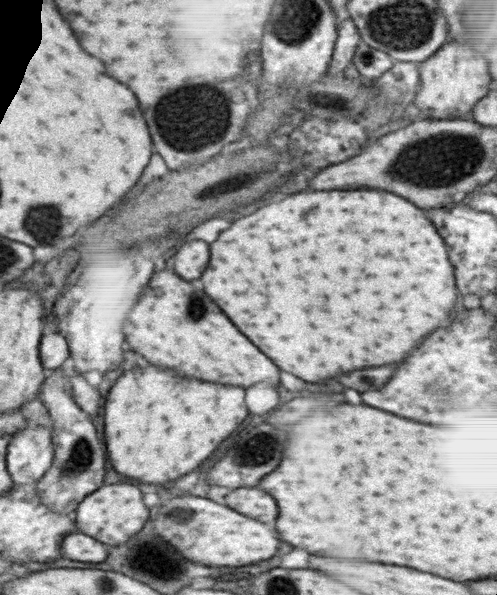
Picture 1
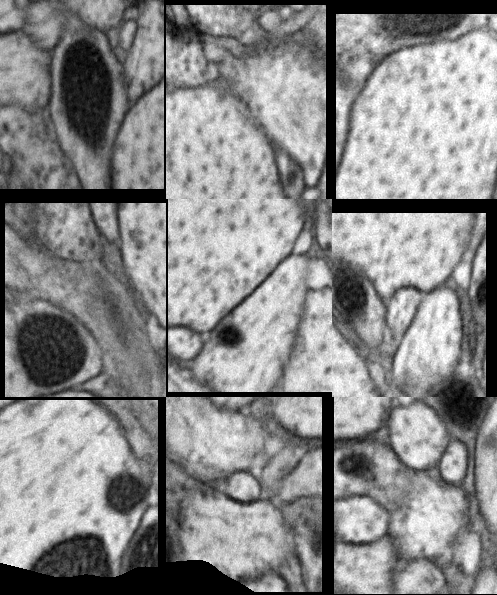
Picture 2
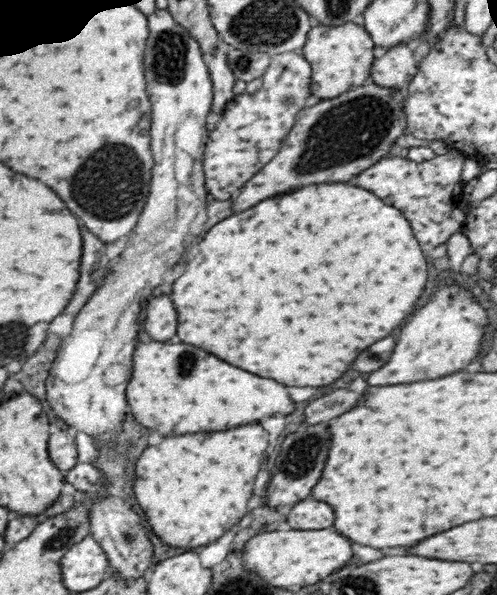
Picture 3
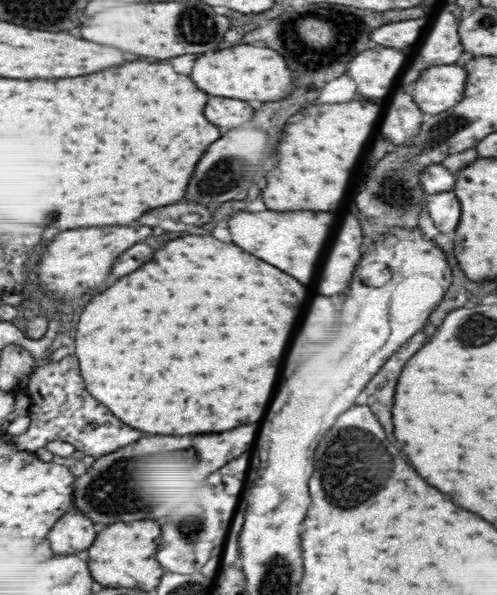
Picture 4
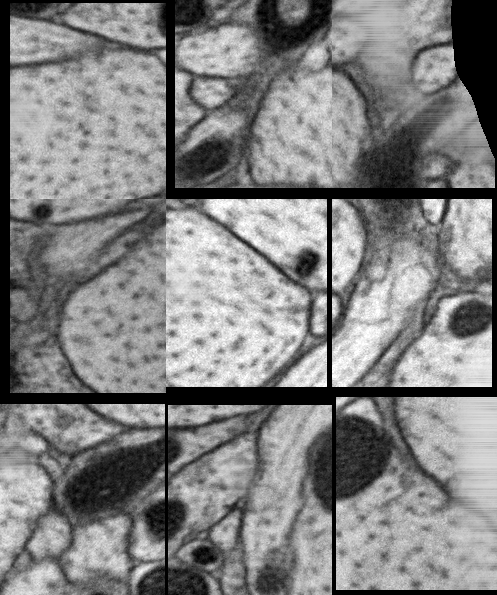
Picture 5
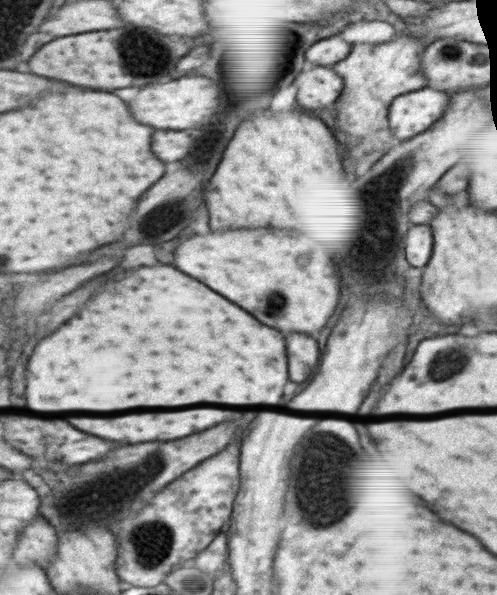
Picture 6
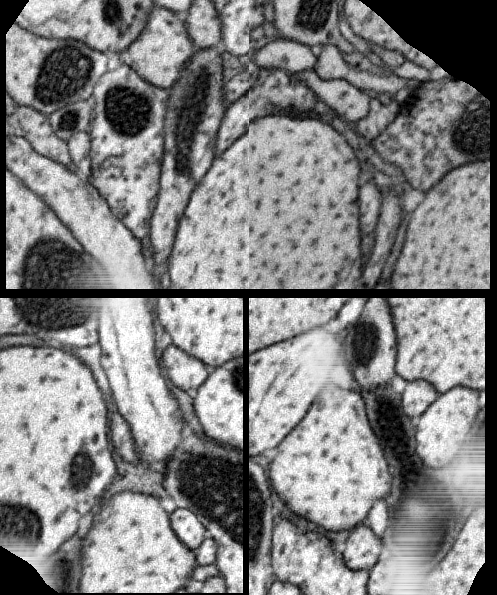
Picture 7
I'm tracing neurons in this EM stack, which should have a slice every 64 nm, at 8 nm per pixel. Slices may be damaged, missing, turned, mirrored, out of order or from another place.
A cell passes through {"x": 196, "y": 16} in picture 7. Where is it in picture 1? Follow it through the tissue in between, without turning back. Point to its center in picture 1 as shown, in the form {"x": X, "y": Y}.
{"x": 496, "y": 106}

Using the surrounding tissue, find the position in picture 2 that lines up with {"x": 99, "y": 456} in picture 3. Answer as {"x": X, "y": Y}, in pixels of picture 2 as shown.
{"x": 262, "y": 455}

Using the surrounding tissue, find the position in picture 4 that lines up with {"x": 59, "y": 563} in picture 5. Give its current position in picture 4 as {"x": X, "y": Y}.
{"x": 80, "y": 556}

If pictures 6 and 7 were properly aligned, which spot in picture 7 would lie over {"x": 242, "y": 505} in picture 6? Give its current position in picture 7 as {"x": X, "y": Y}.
{"x": 97, "y": 207}

